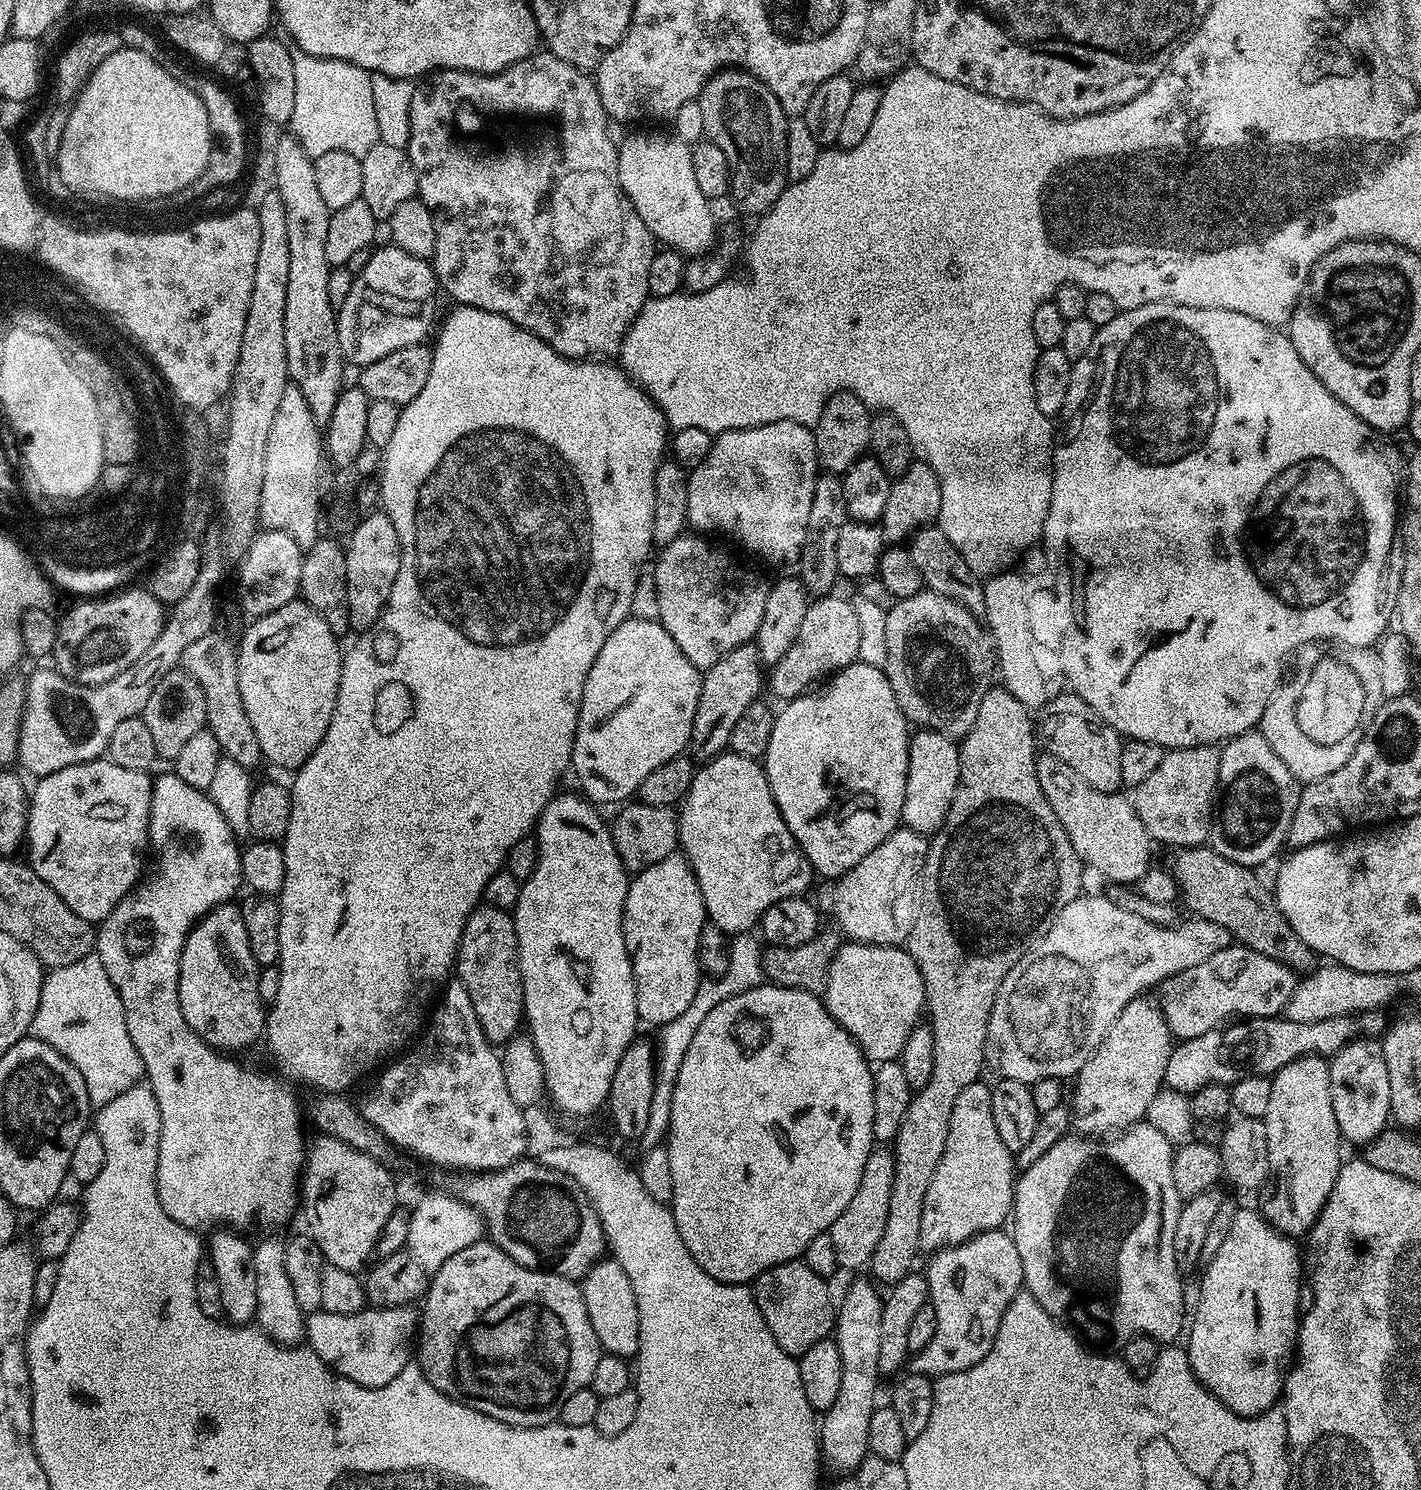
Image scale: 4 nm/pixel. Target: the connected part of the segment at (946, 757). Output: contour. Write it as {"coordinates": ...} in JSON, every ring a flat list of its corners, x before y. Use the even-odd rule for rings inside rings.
{"coordinates":[[929,728,911,733,908,742,908,773,906,774,906,802,902,802,900,819,903,827,935,834,950,814,950,802,954,802,960,777,960,750,951,736,943,736]]}

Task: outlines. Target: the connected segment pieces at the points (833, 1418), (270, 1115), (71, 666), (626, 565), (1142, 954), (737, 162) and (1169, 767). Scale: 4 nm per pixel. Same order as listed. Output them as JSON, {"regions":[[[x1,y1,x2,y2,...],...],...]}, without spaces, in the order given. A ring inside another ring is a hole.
{"regions":[[[871,1279,856,1280,848,1288,844,1301,839,1301,834,1316,834,1339,838,1354,842,1354,842,1386,838,1398,818,1424,818,1443,823,1463,828,1463,836,1474,852,1474,870,1455,870,1414,878,1406,876,1391,882,1377,878,1370,878,1349,882,1335,882,1292]],[[168,770,164,772,156,781,151,781,150,784,150,795,148,798,148,846,150,849,150,867,147,869,146,875,137,883,136,887,120,901,119,906,113,912,108,915,104,920,99,921,98,931,96,934,96,947,94,949,95,955,100,957,102,966,106,966,106,974,110,974,110,982,114,982,114,990,118,990,118,998,122,998,122,1006,124,1007,124,1013,126,1014,126,1030,130,1030,130,1042,134,1042,134,1050,138,1050,138,1054,142,1058,144,1063,144,1076,146,1077,146,1083,149,1088,152,1089,154,1098,158,1102,158,1114,160,1115,160,1141,158,1142,158,1166,156,1167,156,1189,158,1190,158,1202,162,1206,162,1210,166,1210,166,1214,170,1214,170,1218,174,1218,174,1222,178,1222,182,1226,193,1230,201,1230,200,1228,208,1228,207,1230,216,1230,221,1227,220,1224,223,1220,229,1220,227,1227,232,1230,245,1230,252,1224,252,1219,257,1216,262,1223,268,1224,271,1220,279,1220,280,1223,284,1224,292,1215,297,1215,298,1212,298,1189,302,1184,302,1173,304,1171,304,1161,306,1159,306,1140,304,1144,304,1128,300,1125,300,1112,302,1116,302,1108,296,1105,296,1100,279,1084,276,1080,271,1080,268,1076,263,1076,260,1072,255,1072,252,1068,243,1068,236,1060,227,1060,227,1055,221,1054,217,1049,212,1048,200,1037,194,1030,190,1030,190,1026,185,1022,184,1015,182,1014,182,1006,180,1005,180,999,178,998,178,978,180,977,180,959,182,958,182,950,184,949,184,943,188,937,188,931,191,930,192,925,199,922,199,920,206,915,207,912,211,912,212,909,217,908,218,905,229,903,235,896,233,896,239,888,242,888,242,877,240,874,240,853,242,851,241,845,238,843,238,837,230,830,230,826,216,806,214,802,209,798,207,791,192,786,186,786,186,782,182,782,182,778,178,778,175,771]],[[125,587,103,598,85,598,65,614,64,620,62,616,50,657,57,672,75,684,110,682,110,678,134,666,134,662,154,646,154,638,164,629,166,608,147,587,136,587]],[[453,307,453,312,444,320,444,325,435,333,436,344,432,348,432,361,430,362,430,378,426,378,426,386,414,398,400,409,398,426,390,438,390,442,382,450,384,456,384,469,380,472,378,483,378,500,382,511,388,515,390,522,394,522,394,530,398,530,400,543,400,565,398,578,394,578,394,586,390,590,388,605,384,613,376,619,371,628,363,633,361,640,352,644,352,649,343,653,340,662,340,685,336,709,330,718,330,726,322,738,322,742,310,754,310,758,301,768,295,769,296,781,290,784,292,809,290,810,290,826,286,830,282,847,284,861,286,862,286,882,282,886,278,897,280,905,280,993,278,998,266,1012,266,1041,268,1048,276,1055,280,1068,292,1080,300,1084,309,1084,320,1092,347,1093,348,1087,359,1078,363,1072,368,1072,379,1060,387,1061,395,1048,400,1048,412,1035,415,1037,421,1031,420,1015,428,1003,431,1005,437,999,442,985,453,975,456,963,456,951,460,949,462,930,470,918,470,914,481,903,486,882,494,878,494,874,504,868,504,860,510,854,510,846,524,836,529,835,536,827,542,810,557,795,561,787,560,775,569,771,572,763,572,743,576,737,576,723,580,713,580,699,586,682,586,674,590,666,594,666,594,658,598,658,598,650,602,650,602,642,610,638,610,634,624,620,629,619,634,598,634,586,640,579,640,573,645,567,644,559,648,551,654,548,652,531,654,530,654,474,658,466,665,459,666,449,670,444,670,429,668,420,662,410,652,401,651,396,640,387,632,383,628,373,623,367,612,362,597,362,592,358,583,360,569,360,568,357,558,354,542,338,522,330,514,322,502,318,502,314,494,314,490,310,481,308]],[[1081,894,1077,896,1074,902,1070,902,1070,906,1066,906,1056,915,1056,919,1052,921,1048,933,1036,941,1025,956,1006,974,1006,978,994,998,994,1006,990,1010,990,1022,988,1023,988,1033,986,1034,986,1050,984,1051,987,1067,989,1069,993,1068,997,1072,995,1074,997,1077,1006,1080,1017,1080,1029,1086,1042,1078,1064,1080,1065,1078,1075,1077,1081,1066,1096,1053,1098,1046,1106,1038,1114,1018,1118,1018,1118,1014,1122,1014,1122,1010,1128,1003,1137,999,1143,993,1140,991,1147,984,1159,985,1176,972,1190,970,1190,966,1198,966,1202,962,1214,958,1214,954,1218,954,1218,950,1226,950,1233,943,1232,935,1222,926,1218,926,1218,922,1199,918,1188,919,1192,920,1181,919,1175,926,1158,926,1154,922,1148,922,1146,918,1138,918,1138,914,1130,914,1130,910,1122,910,1122,906,1118,906,1113,900,1109,900,1107,895,1087,896,1087,894]],[[725,68,717,72,707,82,698,97,702,106,704,135,717,144,730,162,733,200,752,218,759,218,778,202,784,189,788,187,786,170,786,138,790,117,784,113,778,98,758,78,749,72]],[[1203,744,1193,748,1174,748,1165,751,1162,762,1134,790,1131,802,1136,808,1142,826,1146,826,1149,836,1157,845,1169,844,1172,850,1198,848,1209,843,1212,835,1212,813,1216,807,1216,787,1218,786,1218,766,1220,748]]]}

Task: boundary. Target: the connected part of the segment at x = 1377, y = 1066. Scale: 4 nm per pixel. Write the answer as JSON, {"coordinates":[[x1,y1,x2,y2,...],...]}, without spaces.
{"coordinates":[[1357,1038,1331,1057,1330,1098,1334,1102,1334,1118,1345,1141,1363,1146,1390,1124,1390,1074,1386,1074,1384,1046,1376,1038]]}

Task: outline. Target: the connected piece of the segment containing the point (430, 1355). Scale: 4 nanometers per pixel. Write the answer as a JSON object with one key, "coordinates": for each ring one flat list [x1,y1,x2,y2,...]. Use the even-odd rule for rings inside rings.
{"coordinates":[[485,1238,474,1242,474,1246,466,1246,466,1250,458,1250,458,1254,446,1258,440,1269,431,1273,423,1304,424,1309,421,1307,418,1312,418,1363,426,1378,439,1392,460,1404,470,1406,503,1424,511,1424,514,1428,540,1428,544,1424,553,1423,559,1417,562,1406,566,1398,570,1398,570,1394,591,1385,602,1349,598,1342,598,1334,594,1334,594,1326,590,1326,590,1314,586,1310,584,1294,577,1281,568,1280,556,1272,523,1268,518,1262,514,1262,514,1258,510,1258,510,1254,506,1254,506,1250]]}

